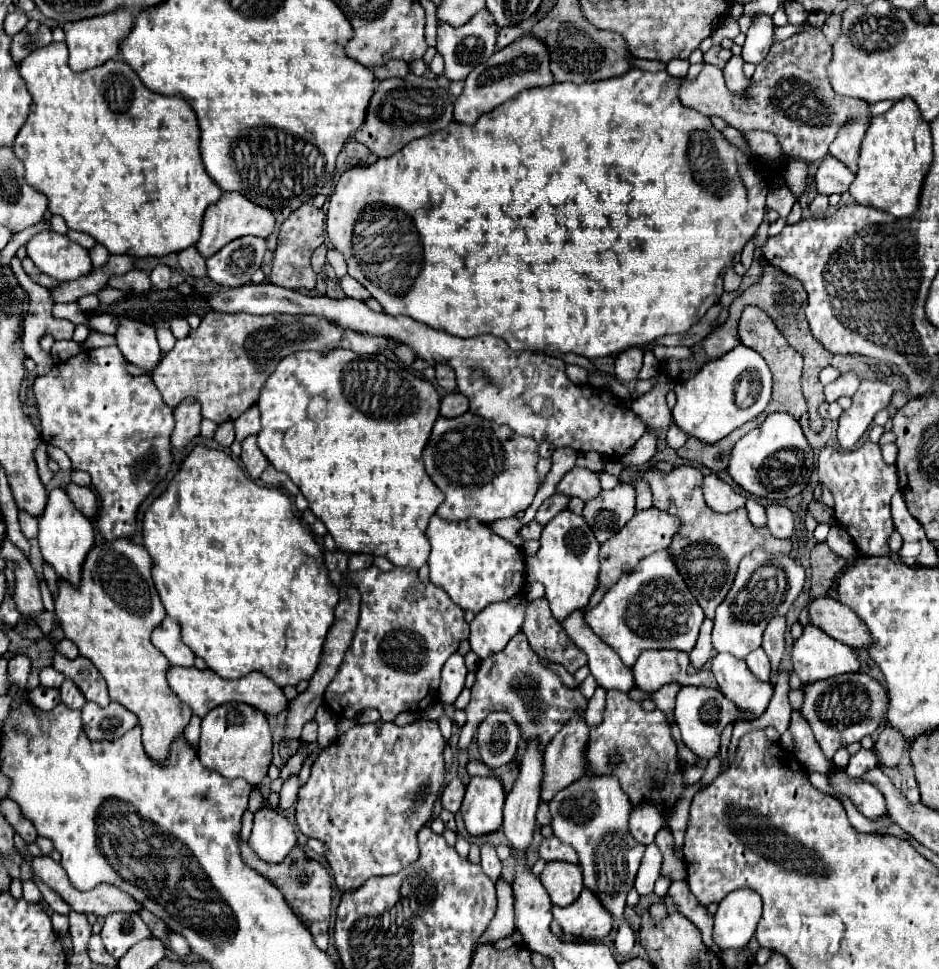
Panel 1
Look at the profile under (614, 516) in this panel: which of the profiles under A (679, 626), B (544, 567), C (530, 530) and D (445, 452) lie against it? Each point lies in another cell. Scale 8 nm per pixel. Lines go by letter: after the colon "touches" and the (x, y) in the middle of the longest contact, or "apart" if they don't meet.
A: apart
B: touches (590, 528)
C: apart
D: apart

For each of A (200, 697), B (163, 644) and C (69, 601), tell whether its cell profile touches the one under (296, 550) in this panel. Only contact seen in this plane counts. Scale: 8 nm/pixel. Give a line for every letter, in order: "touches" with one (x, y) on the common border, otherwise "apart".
A: touches (244, 676)
B: touches (181, 634)
C: touches (153, 580)

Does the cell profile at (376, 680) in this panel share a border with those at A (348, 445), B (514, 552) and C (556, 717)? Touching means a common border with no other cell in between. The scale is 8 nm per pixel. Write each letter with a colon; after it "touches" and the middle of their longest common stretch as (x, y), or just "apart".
A: touches (406, 566)
B: touches (447, 594)
C: apart

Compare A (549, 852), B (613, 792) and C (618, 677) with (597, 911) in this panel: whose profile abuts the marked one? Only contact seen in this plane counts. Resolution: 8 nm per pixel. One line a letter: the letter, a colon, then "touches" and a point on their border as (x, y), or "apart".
A: apart
B: touches (600, 902)
C: apart

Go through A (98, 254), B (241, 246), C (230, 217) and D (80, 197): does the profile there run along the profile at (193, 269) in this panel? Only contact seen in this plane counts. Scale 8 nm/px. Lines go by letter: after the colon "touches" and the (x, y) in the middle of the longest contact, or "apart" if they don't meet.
A: apart
B: touches (206, 268)
C: touches (198, 253)
D: touches (186, 248)

